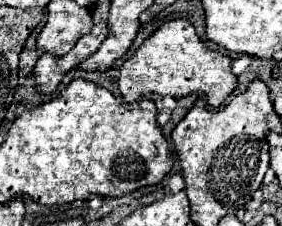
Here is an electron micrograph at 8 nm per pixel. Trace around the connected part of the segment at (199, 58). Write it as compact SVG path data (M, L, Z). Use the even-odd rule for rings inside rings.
M187 19L163 23L131 57L125 59L119 69L119 91L127 103L133 103L147 93L183 97L199 91L205 95L211 107L219 107L235 89L235 83L237 77L231 73L231 57L205 47Z

